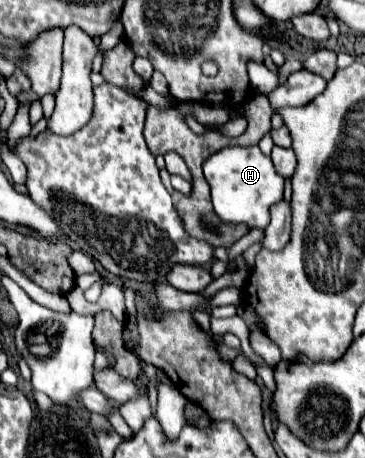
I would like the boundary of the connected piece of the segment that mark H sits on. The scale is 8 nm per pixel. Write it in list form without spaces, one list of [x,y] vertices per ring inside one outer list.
[[[228,146],[212,154],[202,168],[210,184],[212,206],[220,222],[244,224],[260,230],[268,226],[270,206],[280,202],[284,194],[284,180],[276,174],[270,156],[264,156],[258,146]]]

